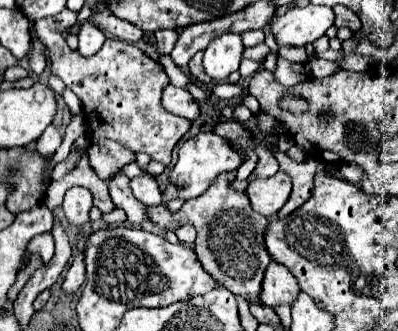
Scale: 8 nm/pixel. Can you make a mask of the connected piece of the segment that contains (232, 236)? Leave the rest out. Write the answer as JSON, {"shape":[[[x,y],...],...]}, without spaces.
{"shape":[[[235,170],[219,174],[205,194],[187,200],[177,214],[171,214],[165,208],[165,204],[147,206],[147,220],[157,228],[165,230],[179,230],[185,224],[193,224],[197,230],[195,252],[203,268],[231,294],[245,298],[249,304],[251,302],[261,304],[259,302],[261,280],[265,268],[271,262],[271,256],[265,248],[265,228],[269,224],[269,218],[251,208],[251,202],[245,192],[229,188],[231,182],[235,180],[235,174],[237,174]]]}

